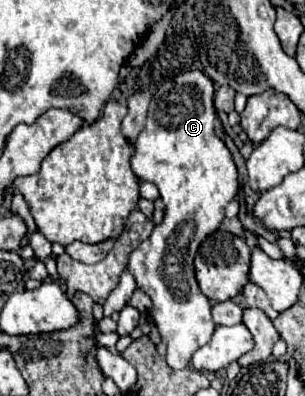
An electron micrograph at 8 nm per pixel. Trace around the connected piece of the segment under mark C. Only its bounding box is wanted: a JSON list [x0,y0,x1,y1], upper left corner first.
[128,72,238,368]

